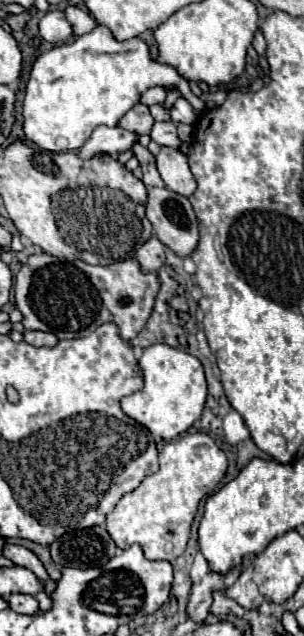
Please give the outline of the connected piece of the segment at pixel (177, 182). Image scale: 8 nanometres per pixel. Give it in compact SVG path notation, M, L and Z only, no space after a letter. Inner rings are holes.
M162 147L156 155L156 165L166 189L184 197L190 197L194 193L196 181L188 169L188 159L178 149Z

